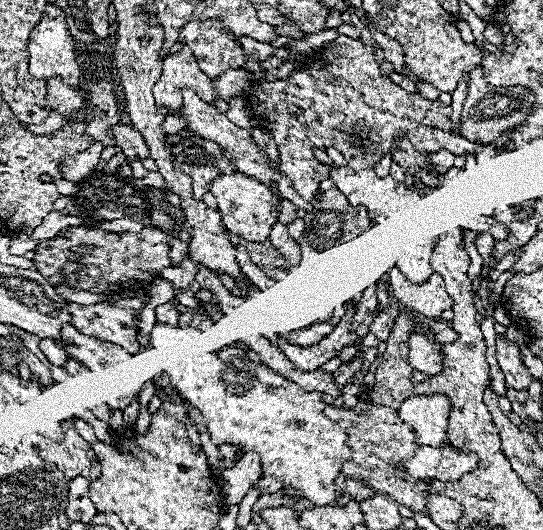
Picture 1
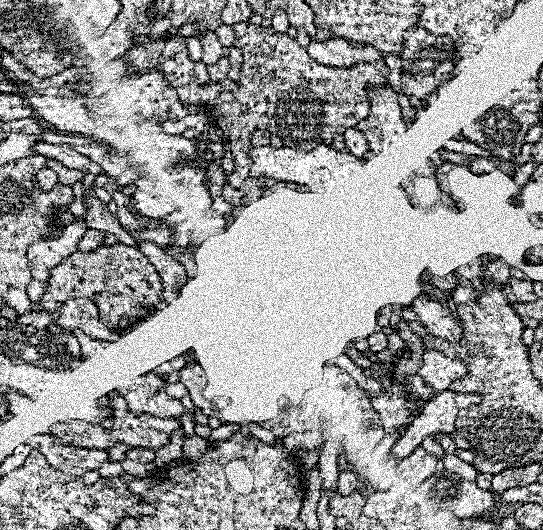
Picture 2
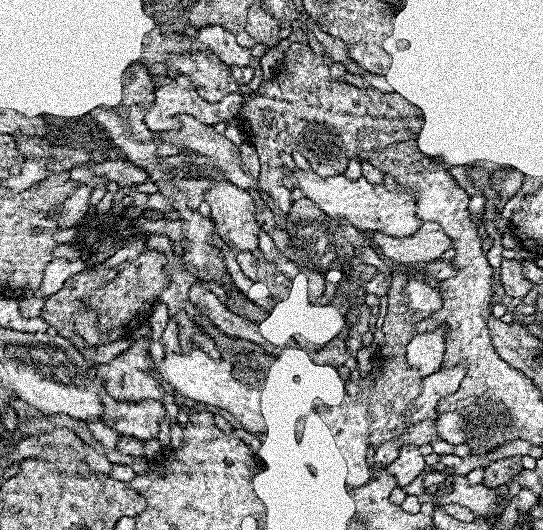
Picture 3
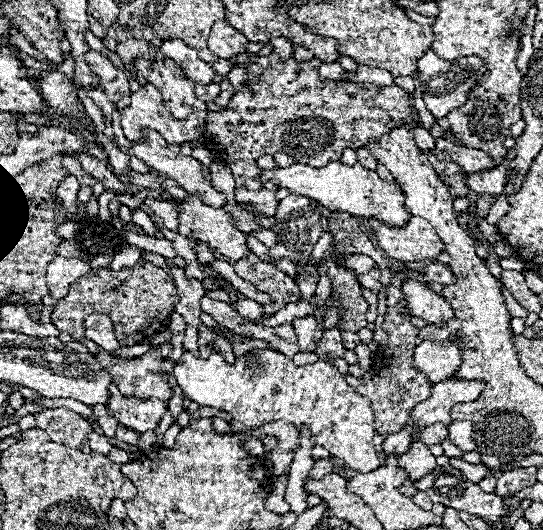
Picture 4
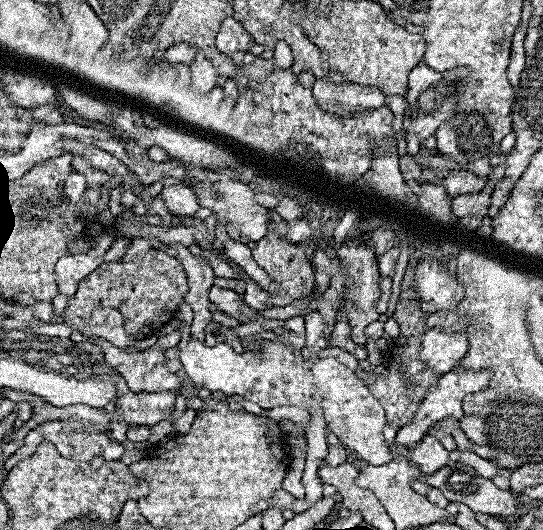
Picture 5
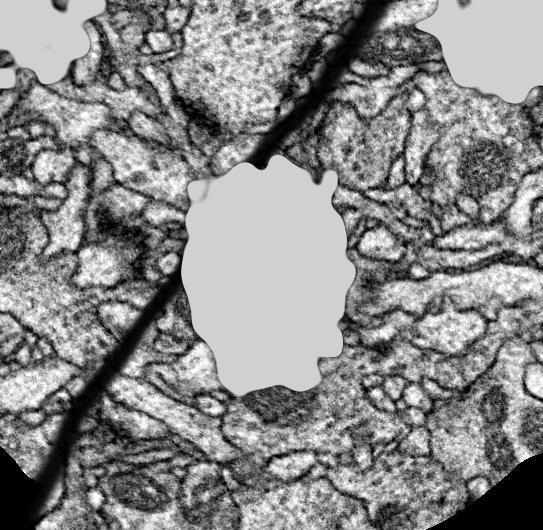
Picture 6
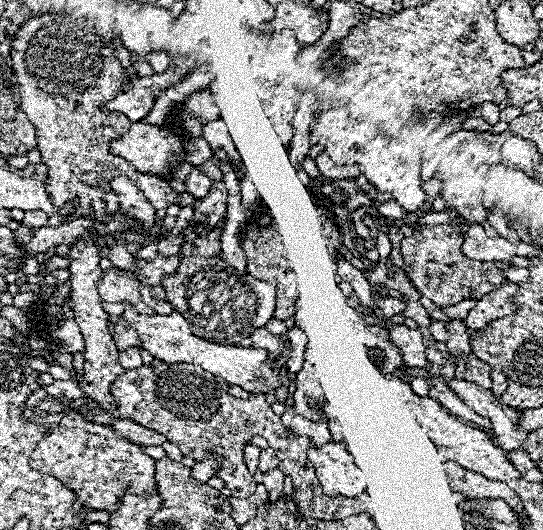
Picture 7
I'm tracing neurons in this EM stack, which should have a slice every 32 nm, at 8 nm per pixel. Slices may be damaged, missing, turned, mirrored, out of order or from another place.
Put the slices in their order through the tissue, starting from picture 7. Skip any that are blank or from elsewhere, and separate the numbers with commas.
7, 6, 2, 5, 4, 3, 1

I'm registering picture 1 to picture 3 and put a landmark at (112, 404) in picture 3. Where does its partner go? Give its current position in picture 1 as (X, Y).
(69, 331)

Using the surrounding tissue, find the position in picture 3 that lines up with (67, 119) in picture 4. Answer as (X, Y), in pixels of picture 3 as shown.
(74, 136)

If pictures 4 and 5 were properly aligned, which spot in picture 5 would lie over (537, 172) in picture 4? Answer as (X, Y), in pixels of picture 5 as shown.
(524, 192)

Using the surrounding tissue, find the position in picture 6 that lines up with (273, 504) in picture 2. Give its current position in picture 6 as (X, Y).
(200, 74)

